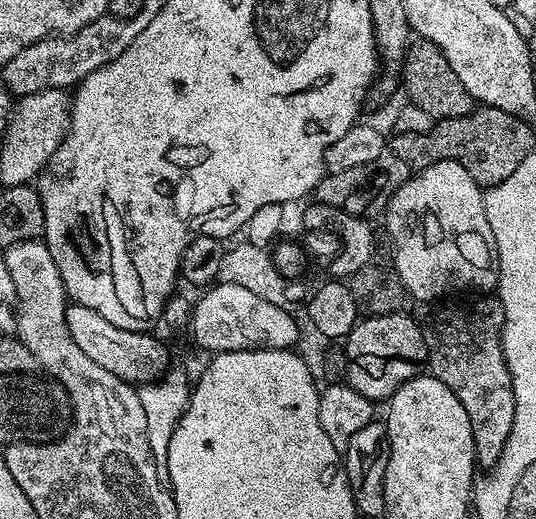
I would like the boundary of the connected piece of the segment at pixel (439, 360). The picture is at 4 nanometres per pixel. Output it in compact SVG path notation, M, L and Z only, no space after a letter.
M496 296L467 298L470 299L459 306L446 306L436 311L430 323L425 323L428 370L435 378L448 384L448 388L456 392L456 400L464 404L464 412L468 412L468 420L472 420L477 461L494 464L502 457L516 412L512 376L502 347L504 308Z

